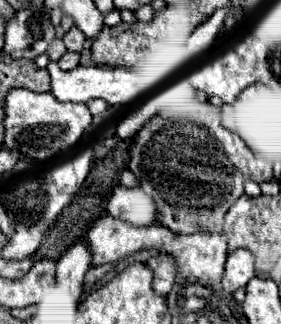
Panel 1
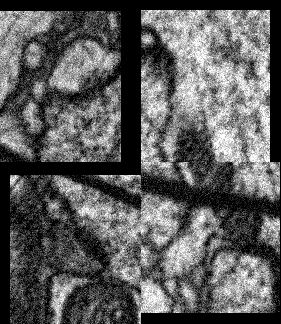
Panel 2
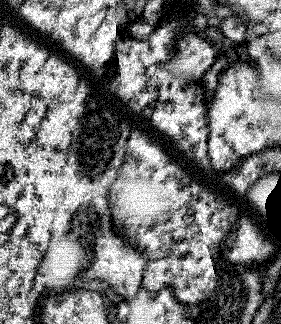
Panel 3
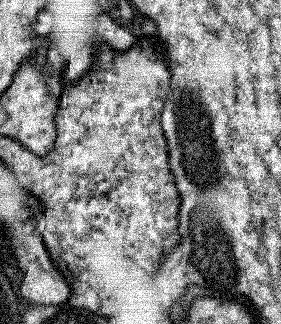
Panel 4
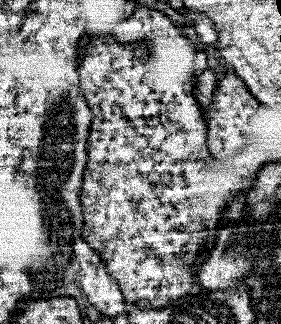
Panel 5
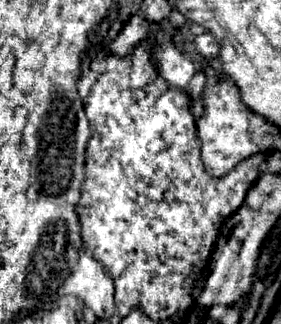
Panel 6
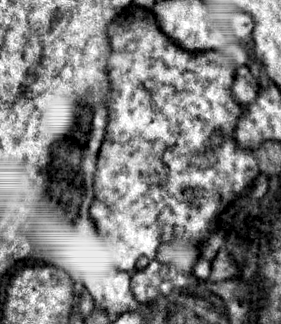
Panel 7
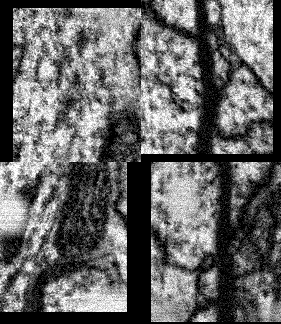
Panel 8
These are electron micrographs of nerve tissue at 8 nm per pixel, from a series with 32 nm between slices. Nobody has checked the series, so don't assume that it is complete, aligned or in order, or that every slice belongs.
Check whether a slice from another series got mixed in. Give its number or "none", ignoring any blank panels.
1

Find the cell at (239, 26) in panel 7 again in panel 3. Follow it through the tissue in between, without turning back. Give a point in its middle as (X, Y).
(233, 28)

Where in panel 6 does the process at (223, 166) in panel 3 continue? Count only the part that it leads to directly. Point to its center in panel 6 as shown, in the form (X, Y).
(229, 131)

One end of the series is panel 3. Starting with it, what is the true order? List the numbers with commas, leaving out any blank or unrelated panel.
3, 6, 4, 5, 2, 8, 7

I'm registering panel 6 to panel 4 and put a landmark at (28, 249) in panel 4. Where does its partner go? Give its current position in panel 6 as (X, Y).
(238, 269)

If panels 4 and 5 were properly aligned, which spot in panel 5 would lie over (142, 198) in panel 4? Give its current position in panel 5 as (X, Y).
(117, 192)

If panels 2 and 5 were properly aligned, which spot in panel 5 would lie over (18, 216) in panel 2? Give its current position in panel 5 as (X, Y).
(271, 211)

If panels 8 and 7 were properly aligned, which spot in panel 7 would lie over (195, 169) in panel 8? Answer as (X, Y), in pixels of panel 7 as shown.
(143, 170)

